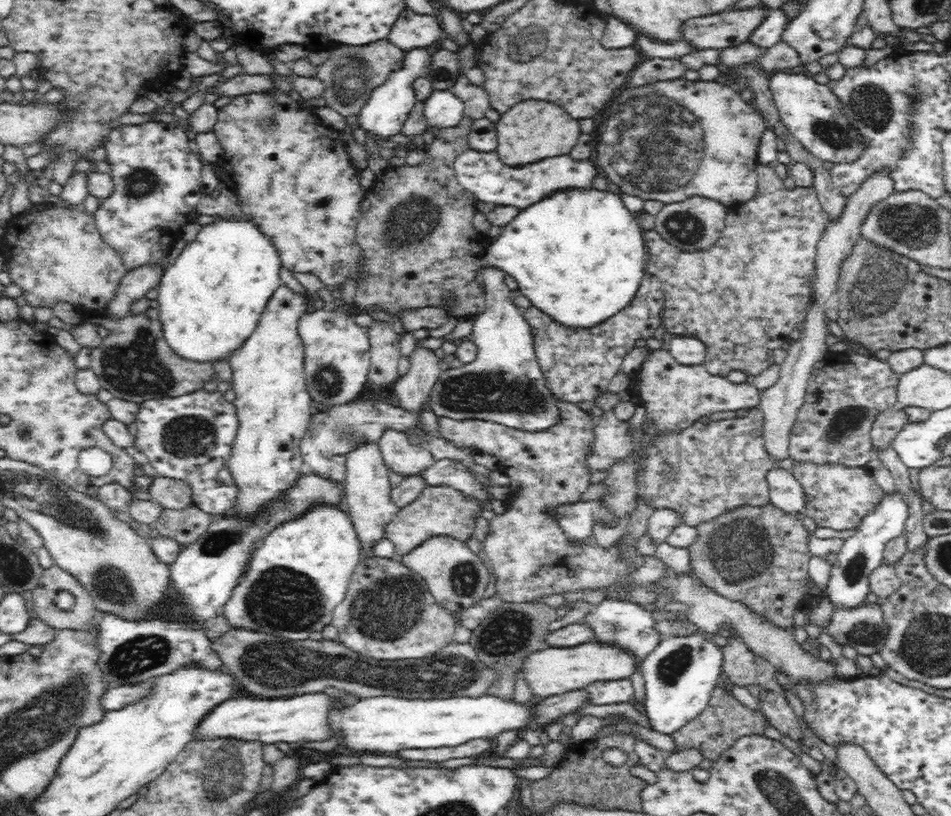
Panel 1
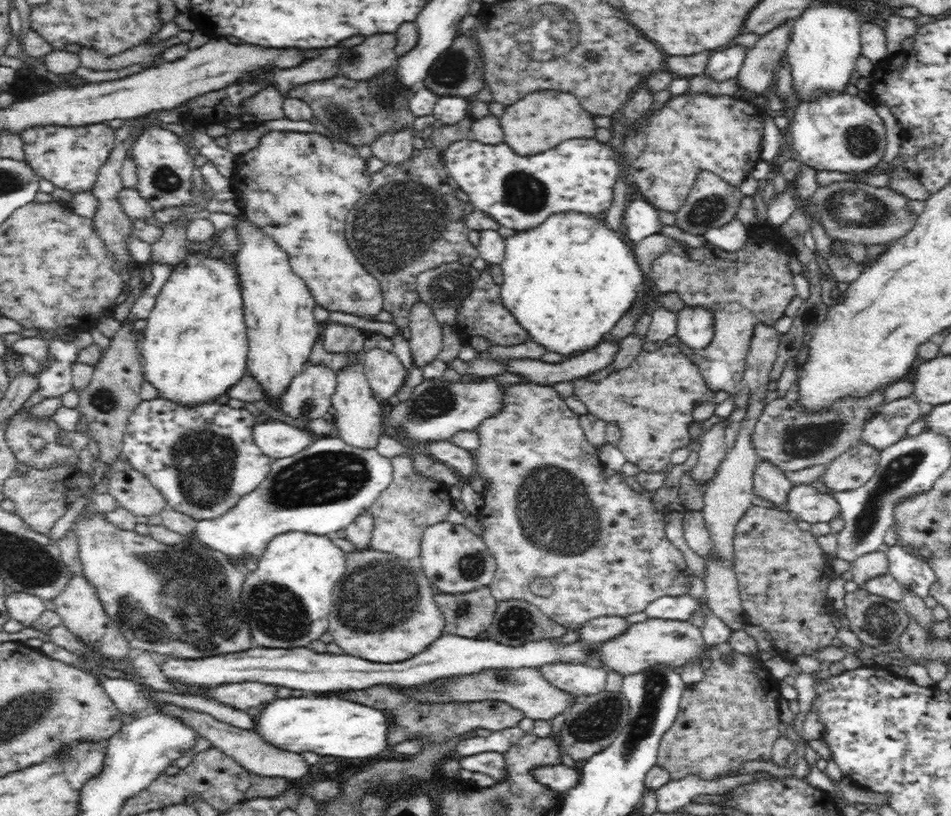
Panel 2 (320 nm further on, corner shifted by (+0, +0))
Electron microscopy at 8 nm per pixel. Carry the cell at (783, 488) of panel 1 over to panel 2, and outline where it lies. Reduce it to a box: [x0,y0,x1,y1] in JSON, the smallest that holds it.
[786,484,841,525]

